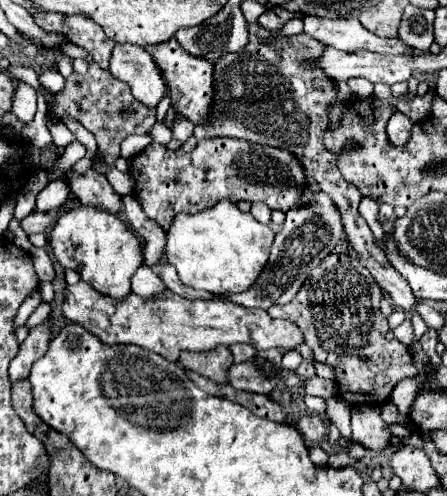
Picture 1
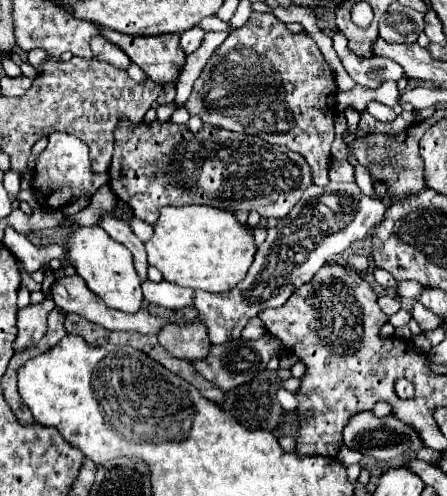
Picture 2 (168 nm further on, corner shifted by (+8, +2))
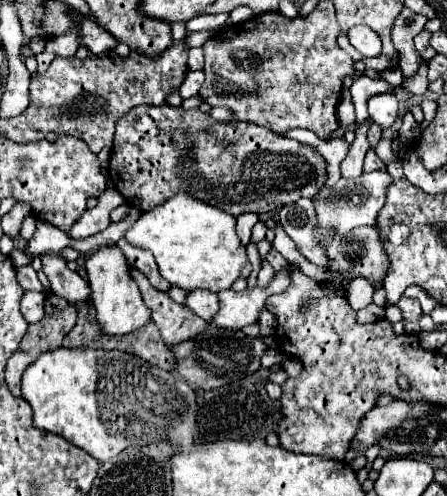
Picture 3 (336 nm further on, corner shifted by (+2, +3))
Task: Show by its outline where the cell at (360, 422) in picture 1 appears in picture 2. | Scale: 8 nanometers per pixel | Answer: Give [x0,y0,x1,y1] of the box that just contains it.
[344,410,424,464]

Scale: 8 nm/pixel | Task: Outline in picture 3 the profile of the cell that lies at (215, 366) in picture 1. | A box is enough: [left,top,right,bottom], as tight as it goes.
[132,269,206,347]

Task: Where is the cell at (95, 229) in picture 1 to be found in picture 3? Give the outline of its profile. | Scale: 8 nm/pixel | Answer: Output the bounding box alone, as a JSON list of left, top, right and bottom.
[84,245,150,335]

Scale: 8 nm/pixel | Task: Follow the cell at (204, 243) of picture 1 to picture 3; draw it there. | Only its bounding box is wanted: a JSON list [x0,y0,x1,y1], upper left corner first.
[124,193,248,293]

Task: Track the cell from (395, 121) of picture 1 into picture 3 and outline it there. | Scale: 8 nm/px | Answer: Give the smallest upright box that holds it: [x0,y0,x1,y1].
[368,95,398,129]

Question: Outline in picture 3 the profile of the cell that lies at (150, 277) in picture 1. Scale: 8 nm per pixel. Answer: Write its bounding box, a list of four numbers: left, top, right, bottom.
[184,289,218,321]

